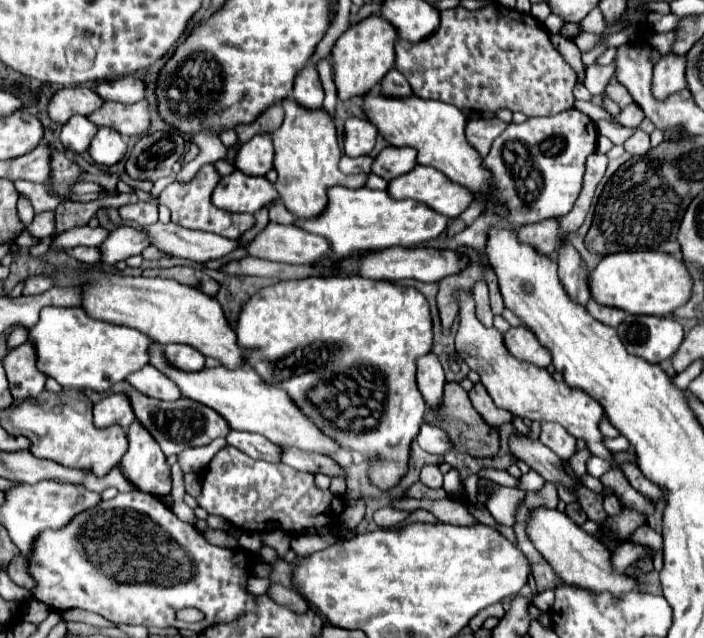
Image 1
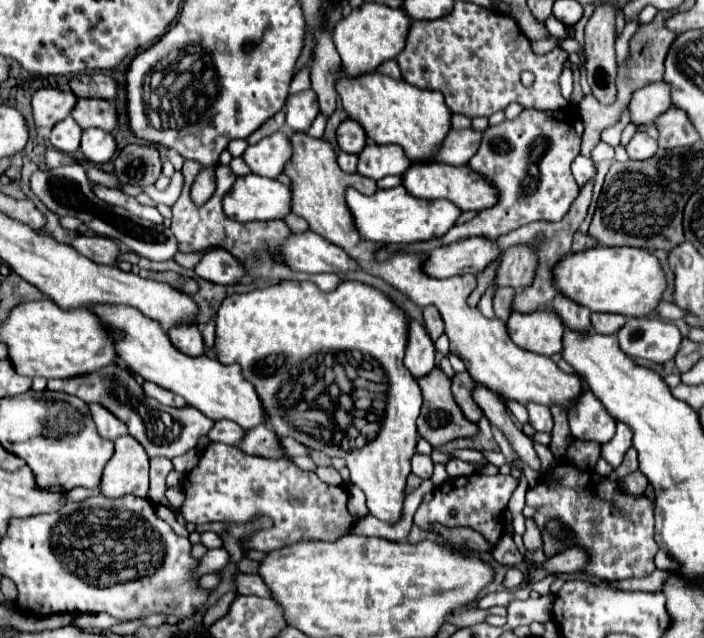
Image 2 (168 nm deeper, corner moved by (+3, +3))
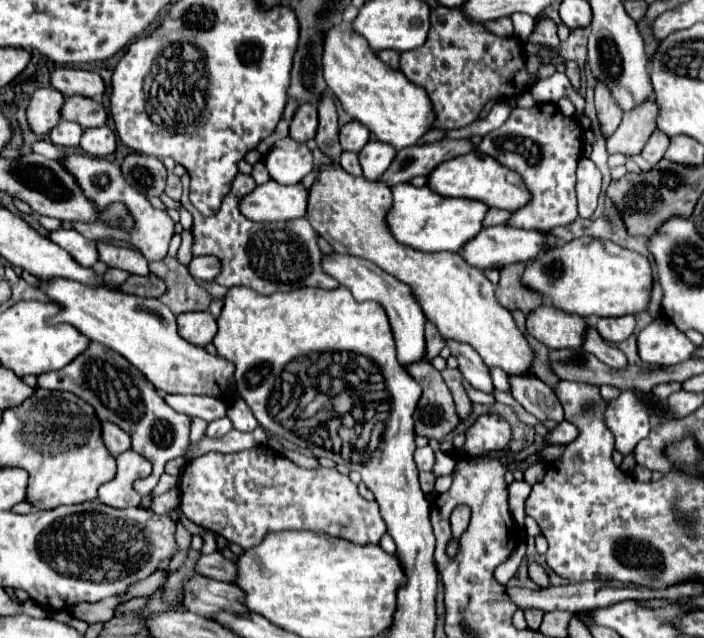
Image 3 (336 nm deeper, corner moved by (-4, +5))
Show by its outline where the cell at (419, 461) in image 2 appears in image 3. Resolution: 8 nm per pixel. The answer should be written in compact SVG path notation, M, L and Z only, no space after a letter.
M429 446L417 448L417 450L415 450L415 462L417 462L417 468L419 468L419 470L431 472L431 470L433 470L433 464L435 464L435 452L433 452Z

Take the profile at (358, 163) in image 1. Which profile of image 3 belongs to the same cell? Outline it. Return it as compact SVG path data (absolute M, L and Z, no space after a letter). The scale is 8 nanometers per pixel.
M343 152L341 158L339 158L339 164L343 166L343 170L347 170L351 176L361 176L361 166L359 166L359 160L357 160L357 154L353 152Z

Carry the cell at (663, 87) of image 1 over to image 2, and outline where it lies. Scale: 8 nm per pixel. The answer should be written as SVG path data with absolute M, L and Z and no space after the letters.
M648 84L646 88L640 88L634 92L630 102L630 122L638 126L654 124L654 120L664 114L670 108L670 88L662 84Z

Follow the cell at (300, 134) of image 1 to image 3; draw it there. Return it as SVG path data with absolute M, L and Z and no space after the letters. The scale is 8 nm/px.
M321 164L315 168L317 178L313 186L309 188L309 204L307 204L307 220L311 226L321 234L335 252L339 254L353 254L361 256L365 260L371 260L387 274L395 276L397 280L411 286L417 302L421 304L427 320L435 322L441 334L449 340L465 342L471 348L479 352L483 362L489 368L501 368L507 374L531 374L531 366L535 362L535 350L529 346L527 338L521 334L521 330L515 326L513 316L509 310L505 310L497 298L495 298L495 286L485 278L485 274L473 266L469 266L461 254L425 254L421 250L413 250L393 238L385 224L385 212L391 206L391 190L383 182L369 182L363 176L351 176L341 166L335 164Z

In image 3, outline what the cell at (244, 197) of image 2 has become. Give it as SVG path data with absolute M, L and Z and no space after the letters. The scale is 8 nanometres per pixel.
M269 180L259 184L241 202L239 210L253 222L281 222L305 216L307 188L301 184L279 184Z

